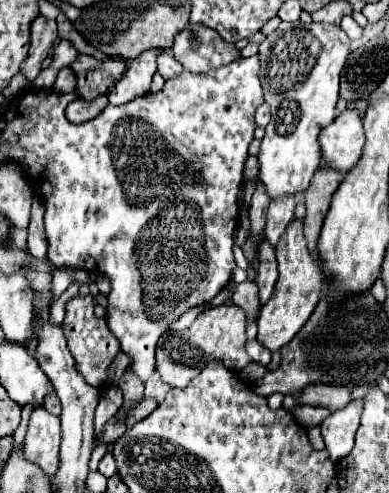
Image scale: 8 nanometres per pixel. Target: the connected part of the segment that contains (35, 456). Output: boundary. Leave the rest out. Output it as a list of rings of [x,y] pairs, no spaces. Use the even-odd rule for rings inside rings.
[[[35,408],[31,412],[29,428],[23,440],[25,458],[37,464],[47,476],[53,476],[57,474],[59,466],[59,444],[61,444],[59,418],[49,414],[45,408]]]

